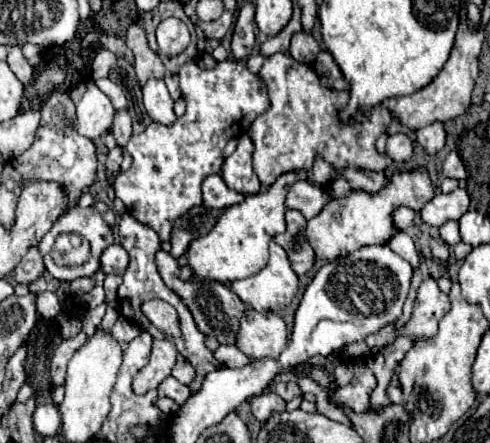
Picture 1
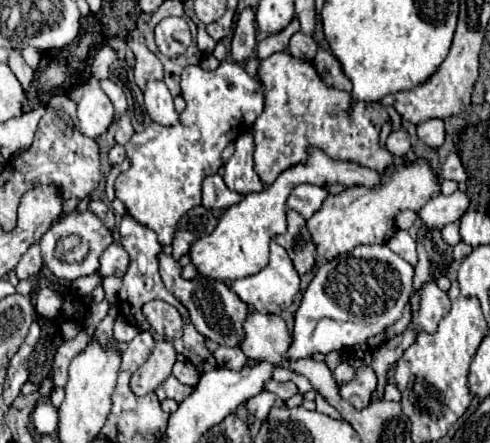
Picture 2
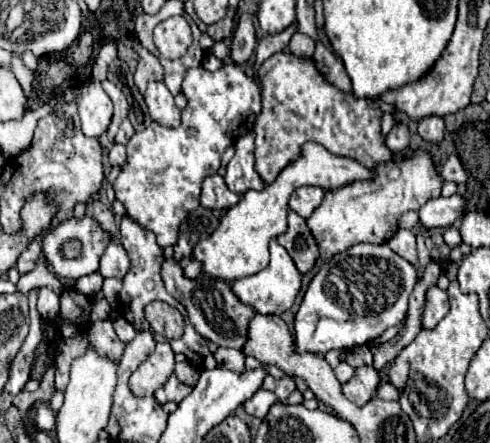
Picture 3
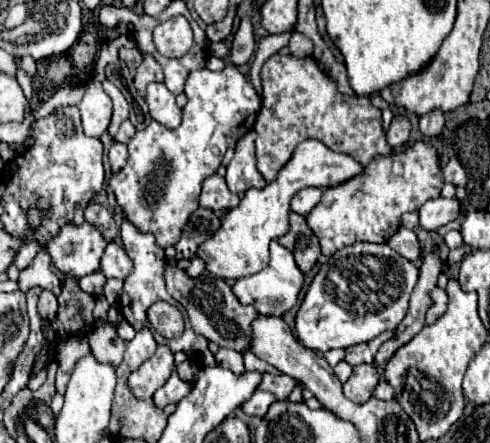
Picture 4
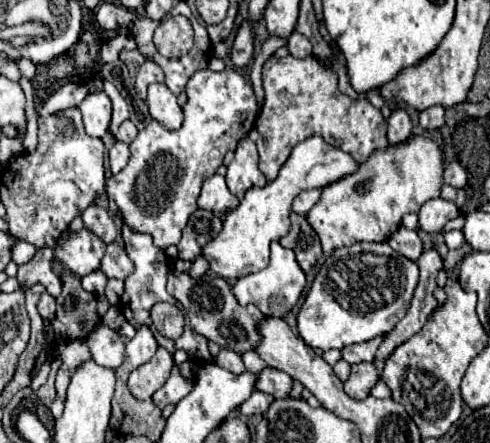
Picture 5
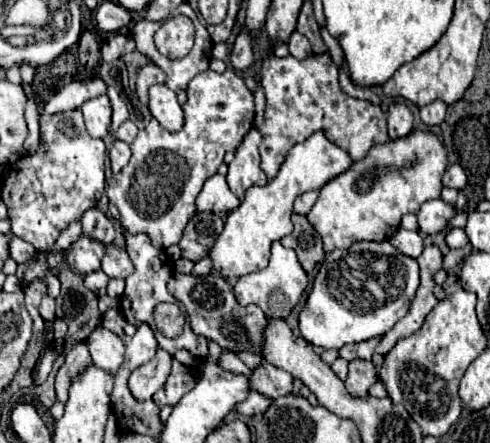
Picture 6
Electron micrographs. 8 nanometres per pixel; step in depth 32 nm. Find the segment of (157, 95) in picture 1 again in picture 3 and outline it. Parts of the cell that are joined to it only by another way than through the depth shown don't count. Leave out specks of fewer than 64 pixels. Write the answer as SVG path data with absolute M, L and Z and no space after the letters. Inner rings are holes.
M148 82L144 94L150 118L162 126L174 128L180 124L180 110L174 104L174 96L166 88L164 82Z

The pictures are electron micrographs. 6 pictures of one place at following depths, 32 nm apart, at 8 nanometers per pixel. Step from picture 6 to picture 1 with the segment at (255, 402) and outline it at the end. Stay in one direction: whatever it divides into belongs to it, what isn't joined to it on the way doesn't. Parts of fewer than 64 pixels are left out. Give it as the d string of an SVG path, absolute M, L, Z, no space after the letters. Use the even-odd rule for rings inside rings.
M266 394L266 396L252 398L250 400L250 408L252 408L252 414L254 414L254 418L258 422L266 422L272 412L284 412L286 410L286 402L276 394Z

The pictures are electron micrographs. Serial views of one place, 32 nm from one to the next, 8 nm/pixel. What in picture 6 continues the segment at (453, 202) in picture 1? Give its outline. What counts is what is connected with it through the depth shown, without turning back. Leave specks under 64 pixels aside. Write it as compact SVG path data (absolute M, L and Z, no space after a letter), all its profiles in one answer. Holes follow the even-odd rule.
M442 198L438 200L428 200L422 204L418 212L418 224L420 232L424 234L436 234L440 232L452 218L456 216L456 208Z

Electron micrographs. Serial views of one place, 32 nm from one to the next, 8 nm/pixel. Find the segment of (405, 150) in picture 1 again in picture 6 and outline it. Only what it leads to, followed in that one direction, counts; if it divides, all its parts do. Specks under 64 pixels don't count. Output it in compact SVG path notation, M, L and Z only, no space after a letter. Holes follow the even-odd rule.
M392 104L388 108L388 138L398 140L412 132L412 114L404 104Z

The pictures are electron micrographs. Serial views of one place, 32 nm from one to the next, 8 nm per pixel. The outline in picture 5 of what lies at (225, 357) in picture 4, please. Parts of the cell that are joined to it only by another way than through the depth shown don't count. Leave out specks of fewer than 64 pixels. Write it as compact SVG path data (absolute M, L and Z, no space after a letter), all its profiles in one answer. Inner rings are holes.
M222 348L222 350L218 352L218 356L216 356L216 364L222 366L222 368L226 368L226 370L230 370L230 372L234 372L234 374L242 374L242 372L246 372L244 362L242 362L242 356L240 356L238 352L228 350L228 348Z

